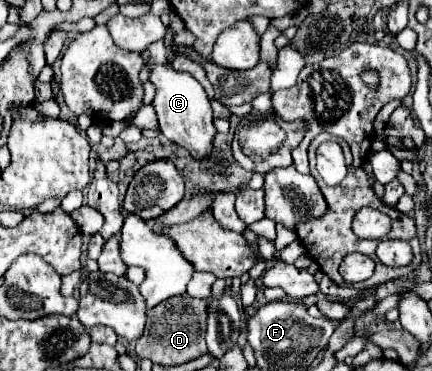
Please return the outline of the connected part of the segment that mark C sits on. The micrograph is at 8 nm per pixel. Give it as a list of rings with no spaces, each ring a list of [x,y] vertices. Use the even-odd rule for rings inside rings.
[[[155,65],[149,73],[149,81],[155,85],[155,99],[151,105],[157,113],[159,131],[169,141],[185,147],[193,157],[207,157],[211,153],[211,141],[217,131],[213,127],[211,103],[203,85],[189,73],[175,71],[171,65]]]

